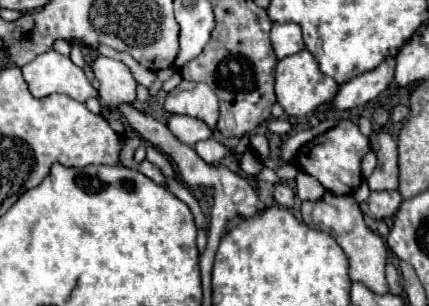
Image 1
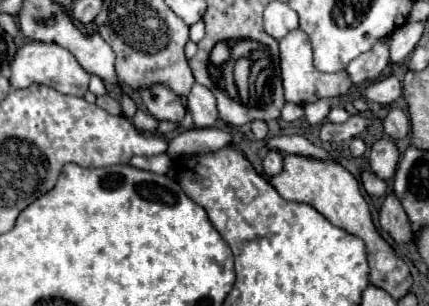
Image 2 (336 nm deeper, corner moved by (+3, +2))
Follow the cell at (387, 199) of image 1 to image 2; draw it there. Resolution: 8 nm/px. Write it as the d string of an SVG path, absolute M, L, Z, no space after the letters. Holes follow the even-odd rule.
M363 171L361 173L361 183L365 187L365 191L369 195L375 195L375 197L381 197L387 193L387 183L383 179L379 179L377 175L373 175L371 171Z

